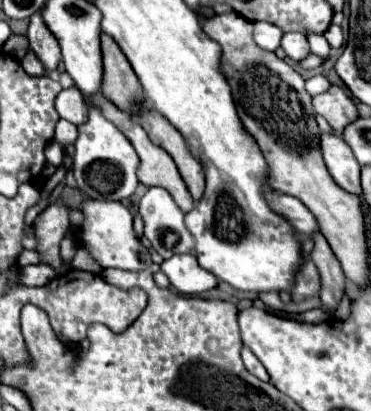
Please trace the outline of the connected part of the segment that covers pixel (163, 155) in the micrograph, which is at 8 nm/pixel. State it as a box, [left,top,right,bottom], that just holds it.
[90,95,194,213]

